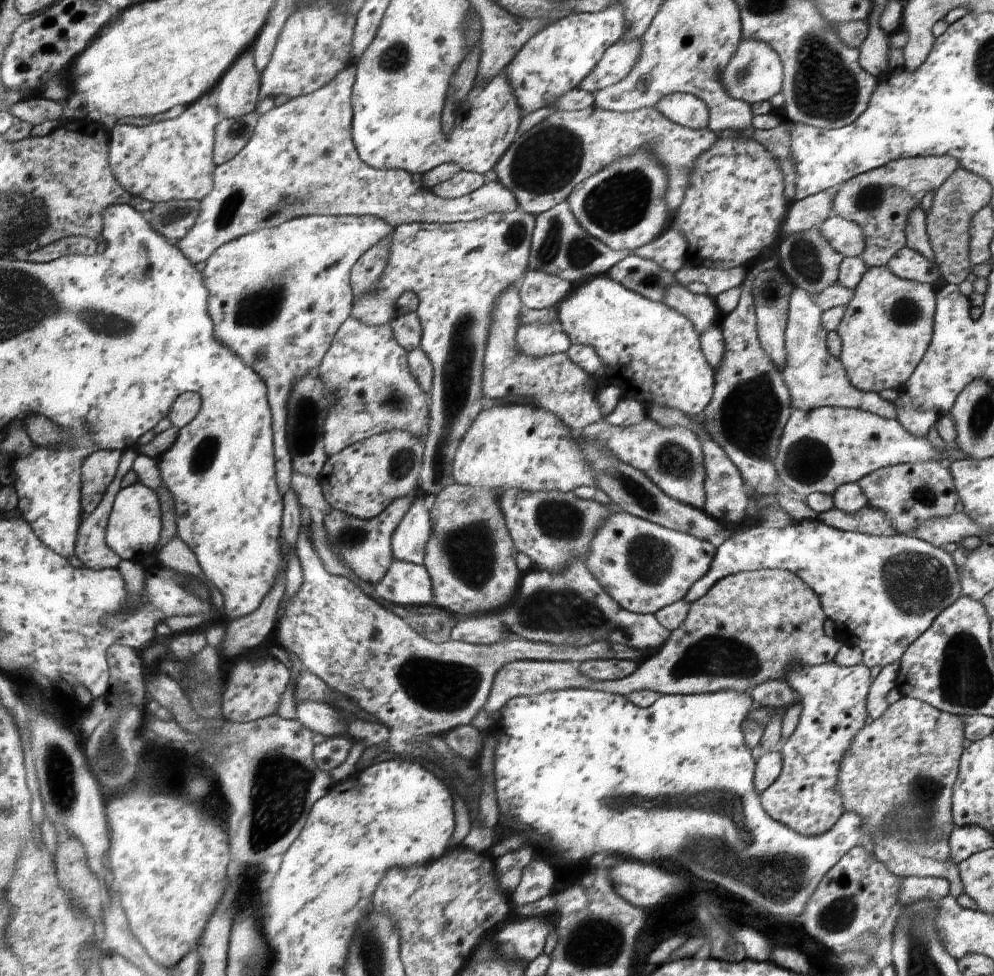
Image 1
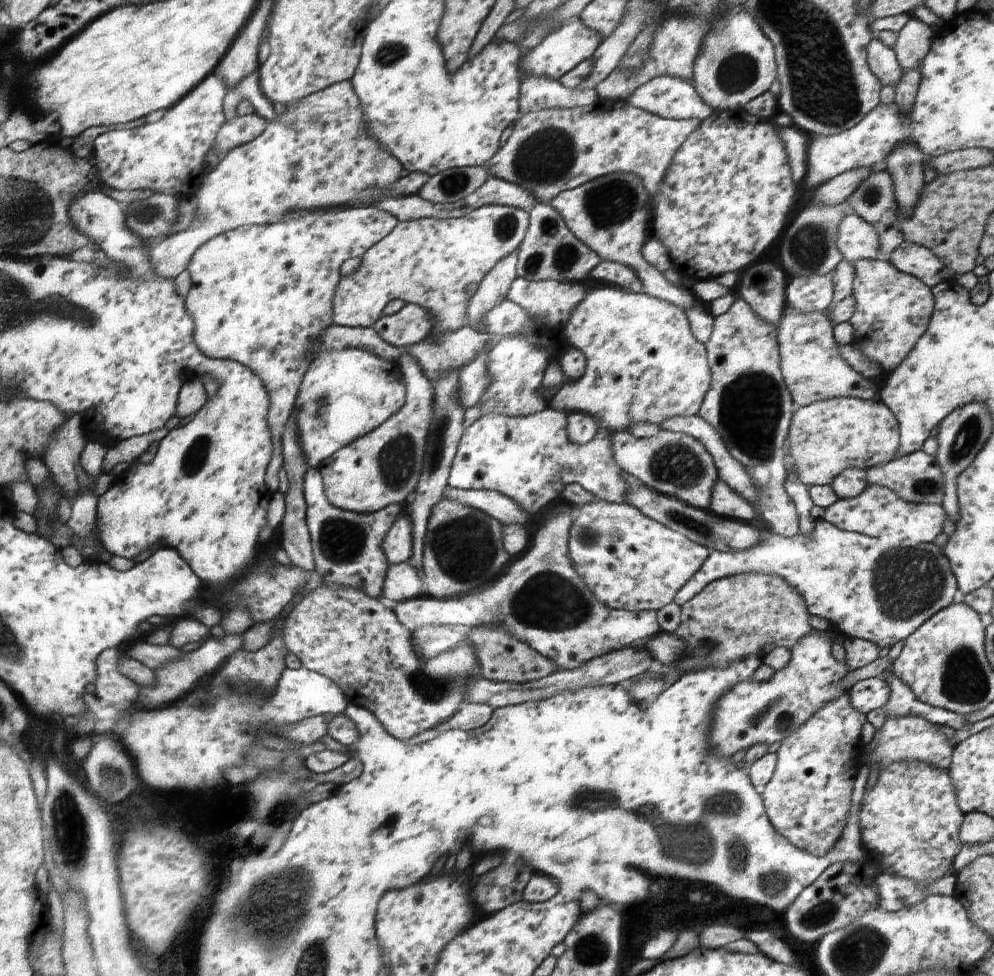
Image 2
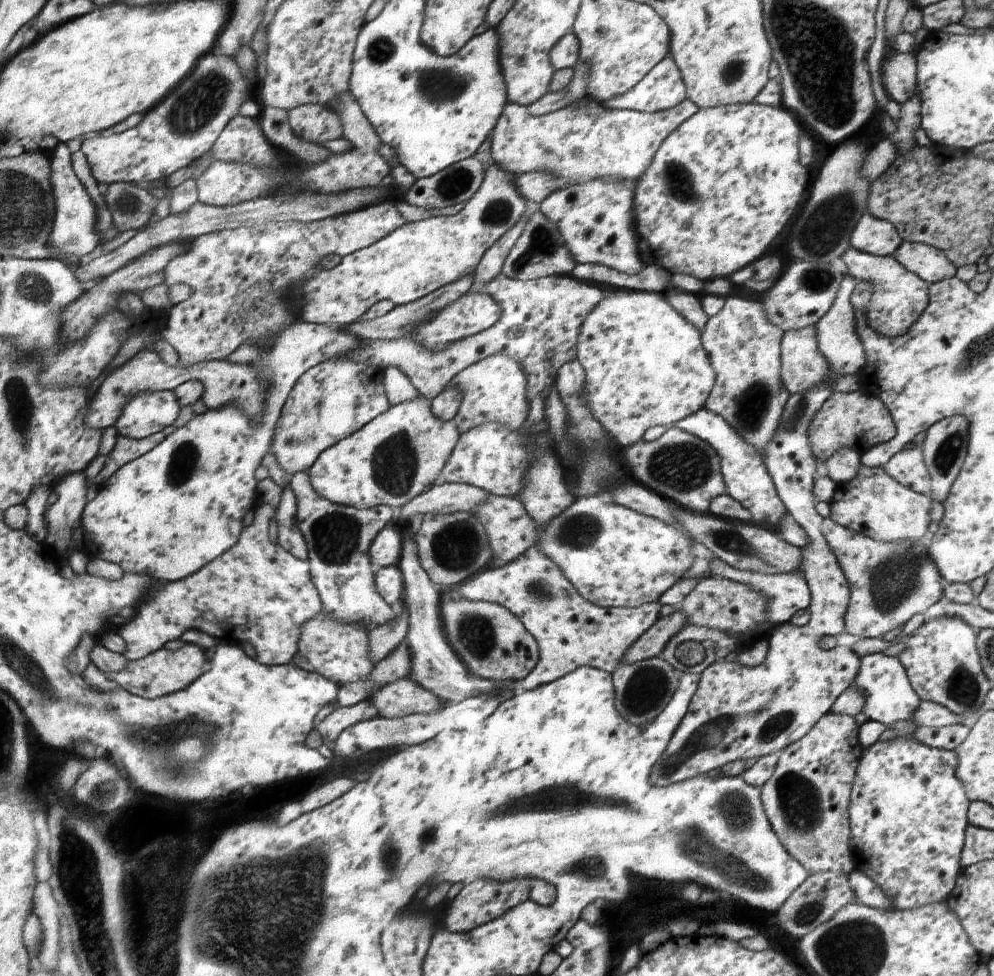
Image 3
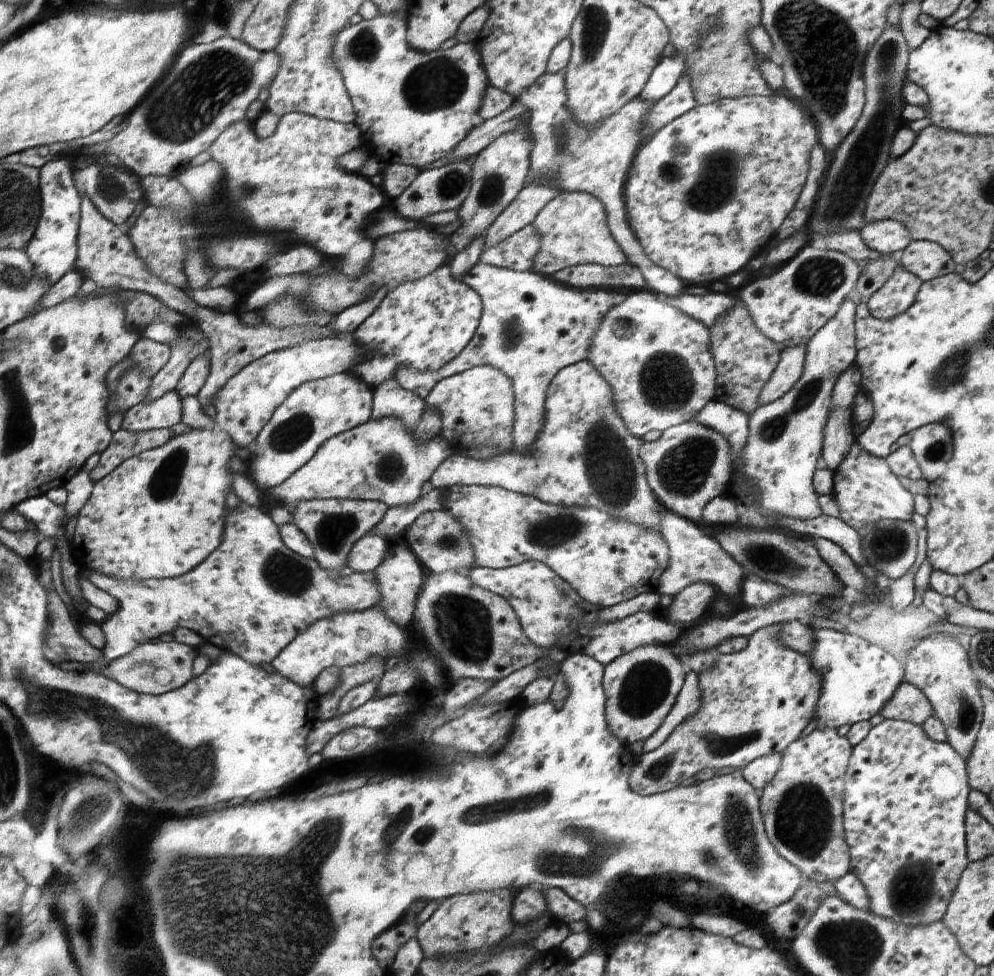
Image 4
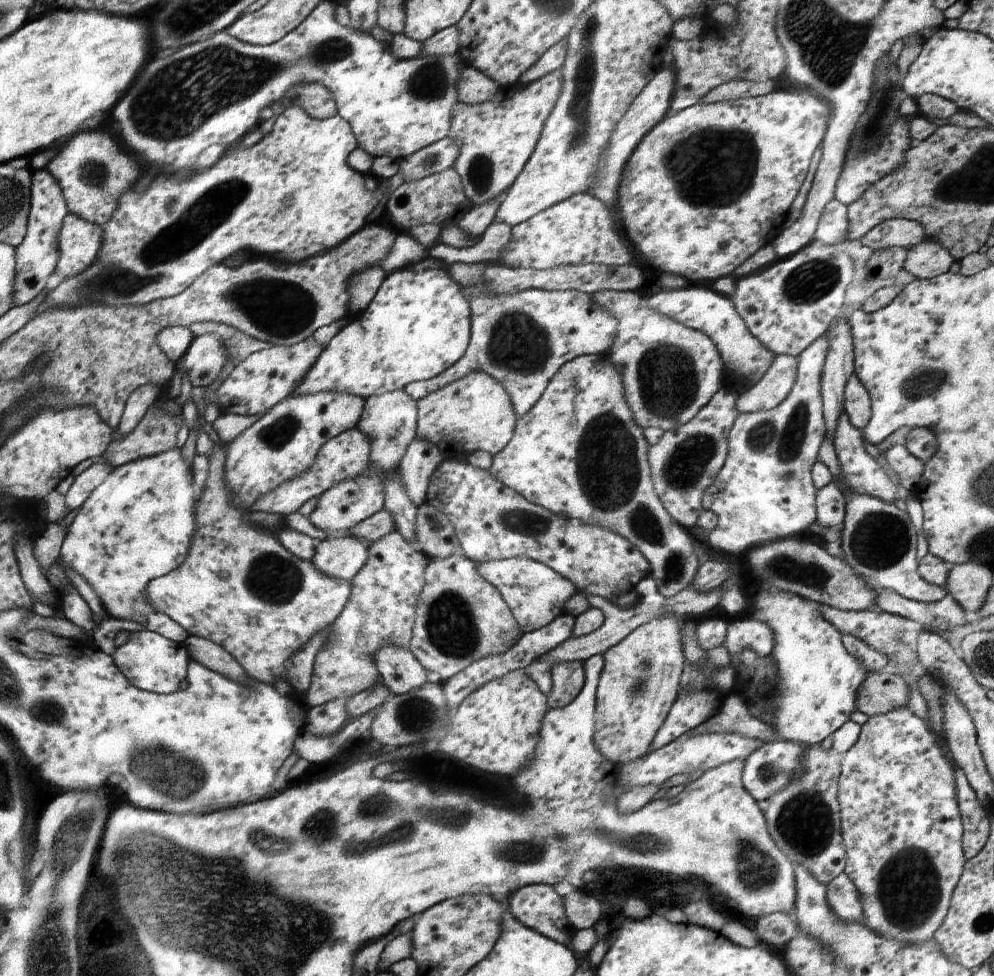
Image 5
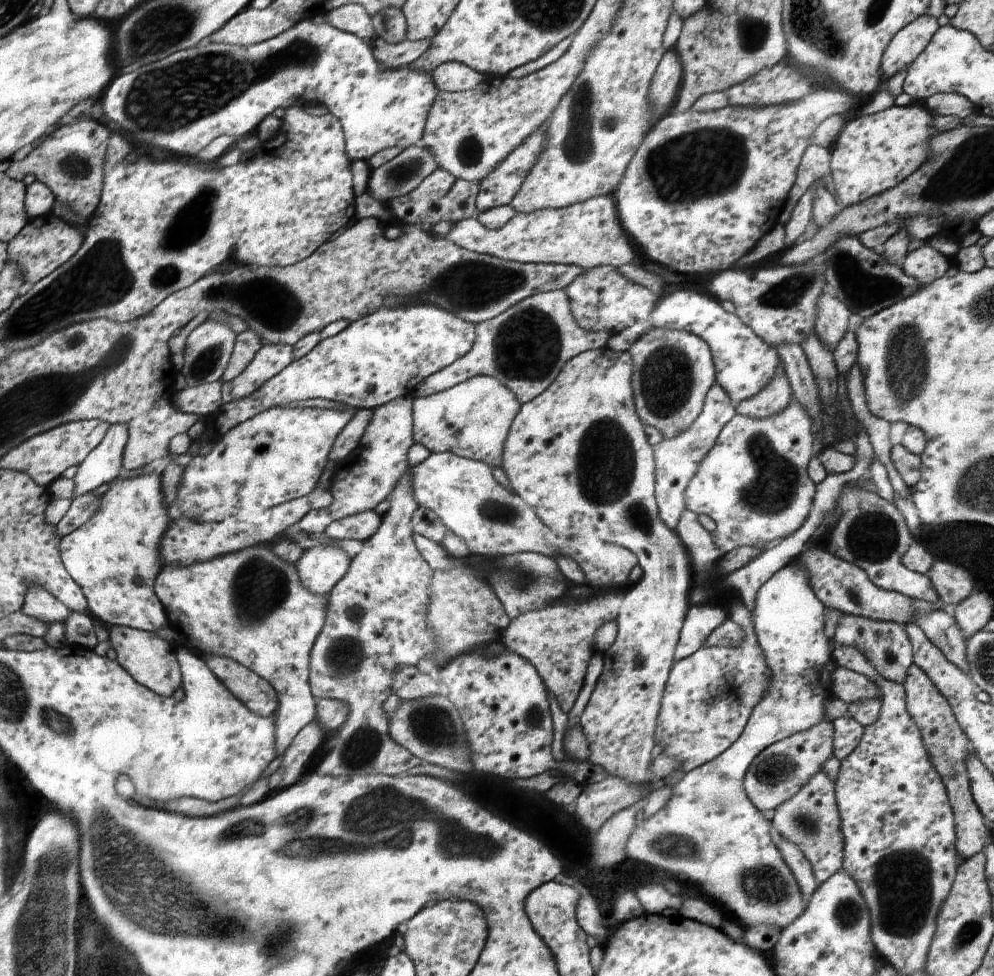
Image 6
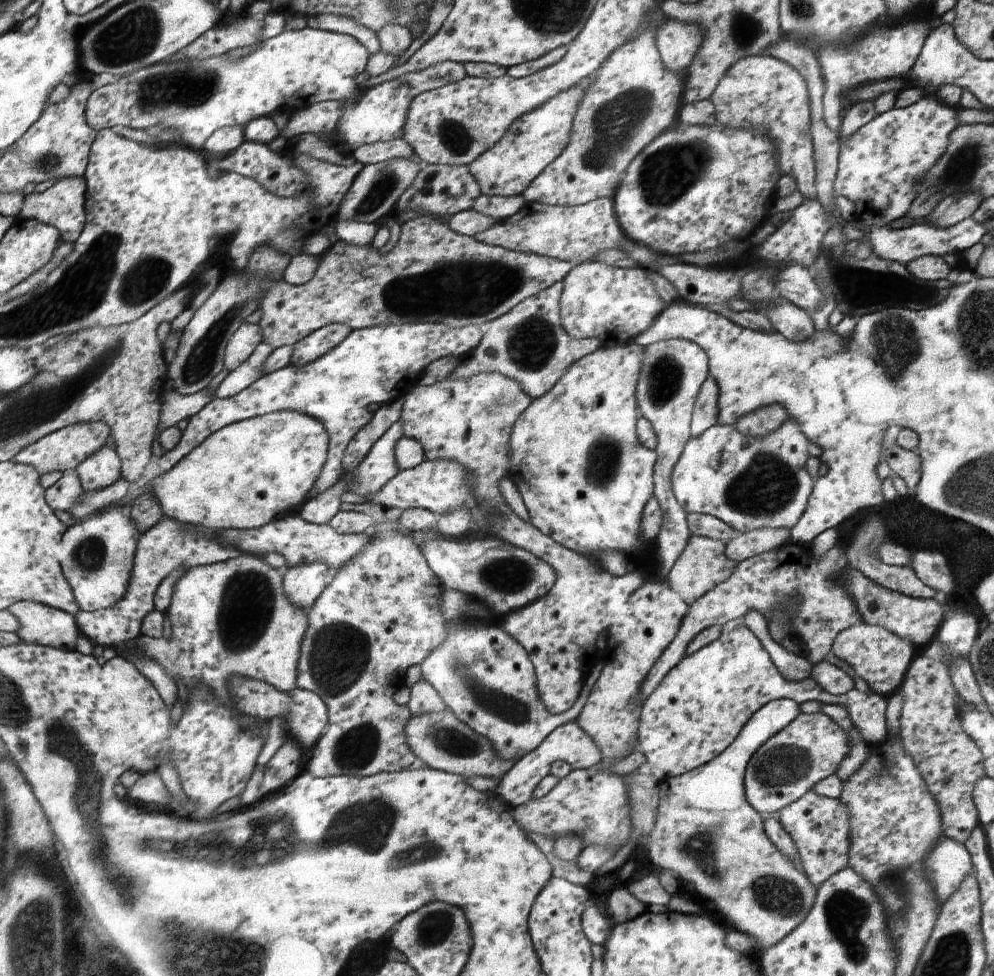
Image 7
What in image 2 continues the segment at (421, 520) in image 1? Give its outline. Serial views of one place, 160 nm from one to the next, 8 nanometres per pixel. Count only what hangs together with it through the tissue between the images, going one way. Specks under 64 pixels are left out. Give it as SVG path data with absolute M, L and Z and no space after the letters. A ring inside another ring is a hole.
M398 518L398 526L386 538L386 556L390 565L408 562L413 552L413 526L410 518Z

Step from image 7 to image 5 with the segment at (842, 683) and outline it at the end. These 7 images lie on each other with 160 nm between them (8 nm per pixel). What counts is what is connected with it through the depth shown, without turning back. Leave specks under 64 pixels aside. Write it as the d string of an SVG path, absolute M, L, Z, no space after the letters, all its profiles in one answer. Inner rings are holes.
M894 671L868 672L859 690L858 710L869 717L886 714L892 709L906 707L907 694L906 681Z

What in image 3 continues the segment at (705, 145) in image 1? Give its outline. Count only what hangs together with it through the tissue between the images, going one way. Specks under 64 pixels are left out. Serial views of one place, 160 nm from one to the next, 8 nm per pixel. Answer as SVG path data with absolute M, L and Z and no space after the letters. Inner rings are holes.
M689 99L682 100L678 106L664 110L664 112L646 113L631 109L606 109L600 116L594 114L578 114L576 106L568 106L564 109L550 112L549 114L533 114L526 106L517 103L506 104L498 124L492 128L489 152L491 161L500 168L508 170L515 175L530 174L530 172L542 172L552 174L554 178L562 178L567 185L578 184L594 179L623 179L632 183L642 180L642 174L650 166L654 154L658 152L660 144L688 118L696 115L700 108Z

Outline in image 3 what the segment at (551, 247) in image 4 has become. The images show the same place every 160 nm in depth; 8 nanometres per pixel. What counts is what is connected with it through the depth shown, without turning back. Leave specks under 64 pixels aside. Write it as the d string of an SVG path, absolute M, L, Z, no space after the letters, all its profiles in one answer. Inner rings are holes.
M598 178L578 184L569 184L564 189L550 194L542 203L542 214L552 220L568 248L576 265L598 264L630 276L642 271L642 260L636 250L636 238L630 228L632 198L636 198L623 179Z

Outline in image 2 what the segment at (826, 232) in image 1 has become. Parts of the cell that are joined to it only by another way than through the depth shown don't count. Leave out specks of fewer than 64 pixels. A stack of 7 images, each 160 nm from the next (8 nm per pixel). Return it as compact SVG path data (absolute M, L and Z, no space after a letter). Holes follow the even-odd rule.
M849 211L839 224L836 246L844 260L851 263L878 258L881 252L881 242L874 225Z

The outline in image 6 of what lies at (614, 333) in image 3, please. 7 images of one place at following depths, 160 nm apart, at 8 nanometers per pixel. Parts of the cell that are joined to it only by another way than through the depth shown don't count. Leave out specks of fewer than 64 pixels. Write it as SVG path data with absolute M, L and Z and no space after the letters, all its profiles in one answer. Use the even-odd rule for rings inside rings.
M652 329L644 333L630 348L631 354L634 354L633 360L633 373L634 373L634 388L633 397L638 398L637 414L642 414L642 420L647 422L647 425L653 426L658 429L661 438L671 439L677 437L679 434L688 430L693 422L697 420L704 408L705 398L709 394L709 390L716 382L717 370L710 350L709 344L701 339L698 335L692 334L688 331L677 331L672 329Z

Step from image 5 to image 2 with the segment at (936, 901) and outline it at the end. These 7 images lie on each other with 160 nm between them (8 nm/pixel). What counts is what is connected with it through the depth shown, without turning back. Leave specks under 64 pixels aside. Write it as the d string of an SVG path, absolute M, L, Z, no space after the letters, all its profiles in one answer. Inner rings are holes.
M922 761L890 763L878 774L876 784L865 790L859 806L859 829L865 849L866 867L875 865L880 873L912 879L931 885L947 875L954 857L960 852L960 827L964 814L959 809L955 788L948 769L939 769Z

